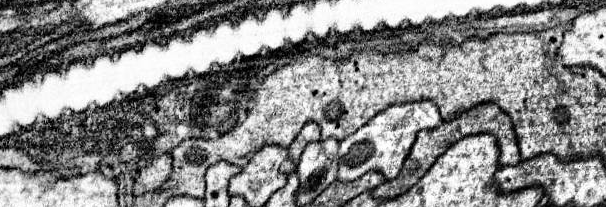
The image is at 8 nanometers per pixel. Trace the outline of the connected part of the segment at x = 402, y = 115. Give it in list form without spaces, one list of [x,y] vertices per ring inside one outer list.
[[[432,100],[396,104],[396,106],[390,106],[382,112],[378,112],[368,124],[364,124],[352,136],[348,136],[340,142],[338,180],[350,182],[350,180],[356,180],[370,170],[382,172],[388,180],[396,178],[410,148],[412,148],[412,144],[414,144],[414,140],[416,140],[416,134],[422,128],[436,128],[438,124],[442,124],[442,116],[438,112],[438,106]]]

